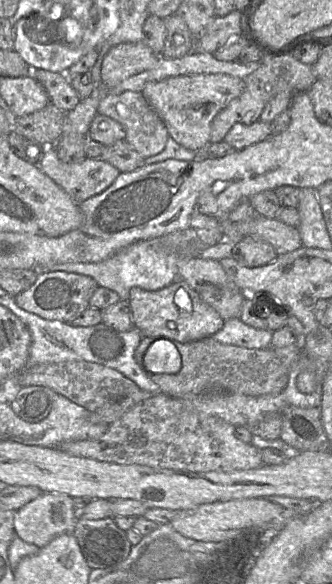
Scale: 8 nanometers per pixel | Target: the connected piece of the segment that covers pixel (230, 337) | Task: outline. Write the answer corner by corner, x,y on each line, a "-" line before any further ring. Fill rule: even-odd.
230,318
224,321
223,327
212,337
227,345
263,349
271,346
272,332
255,329
243,323
239,318

